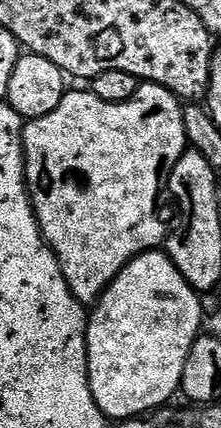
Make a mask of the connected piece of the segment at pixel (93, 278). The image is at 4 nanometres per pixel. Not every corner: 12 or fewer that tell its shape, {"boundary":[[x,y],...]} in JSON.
{"boundary":[[66,90],[21,132],[37,224],[92,305],[167,238],[183,103]]}

